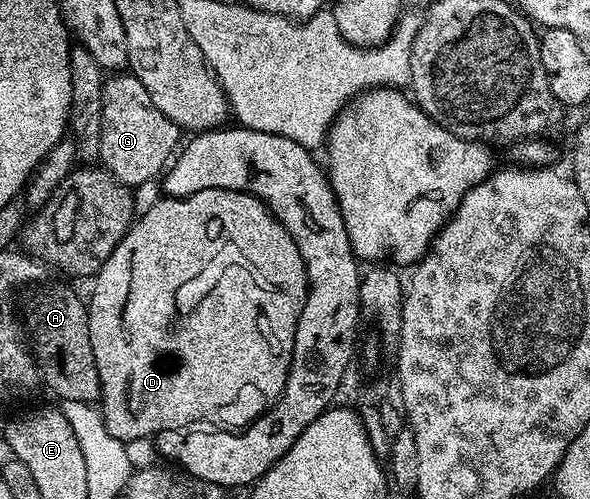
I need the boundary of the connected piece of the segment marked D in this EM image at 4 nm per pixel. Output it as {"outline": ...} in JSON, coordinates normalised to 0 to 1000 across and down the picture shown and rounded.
{"outline":[[[346,377],[339,385],[332,385],[317,397],[290,397],[275,393],[269,405],[261,405],[247,423],[236,427],[229,435],[219,465],[203,481],[203,489],[197,489],[197,497],[190,505],[190,513],[183,513],[183,521],[176,521],[176,529],[168,537],[163,555],[158,559],[159,583],[154,585],[153,597],[149,589],[149,657],[153,659],[153,679],[156,681],[156,713],[163,713],[163,745],[169,754],[169,770],[173,786],[169,792],[169,820],[183,866],[190,866],[190,874],[197,874],[205,886],[225,890],[239,878],[247,882],[259,880],[261,872],[278,866],[280,862],[314,862],[327,856],[331,850],[354,850],[363,858],[415,858],[424,848],[432,846],[442,830],[451,828],[471,798],[478,792],[478,780],[485,768],[485,749],[492,741],[492,723],[498,711],[498,651],[505,647],[505,635],[514,613],[519,611],[519,531],[508,513],[508,497],[502,497],[502,489],[495,481],[495,473],[481,457],[481,449],[466,437],[463,425],[446,409],[431,389],[417,389],[410,381],[381,381],[380,377]]]}

